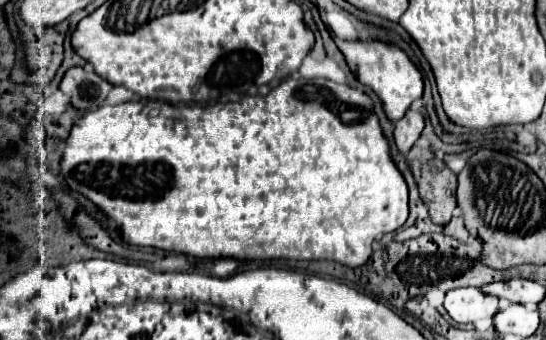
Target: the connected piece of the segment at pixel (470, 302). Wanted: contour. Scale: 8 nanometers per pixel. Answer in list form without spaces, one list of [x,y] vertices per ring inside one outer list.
[[[459,287],[445,295],[445,309],[457,323],[479,323],[485,319],[491,321],[499,311],[499,299],[483,295],[475,287]]]

